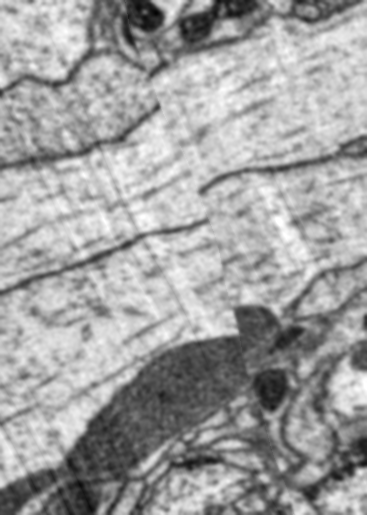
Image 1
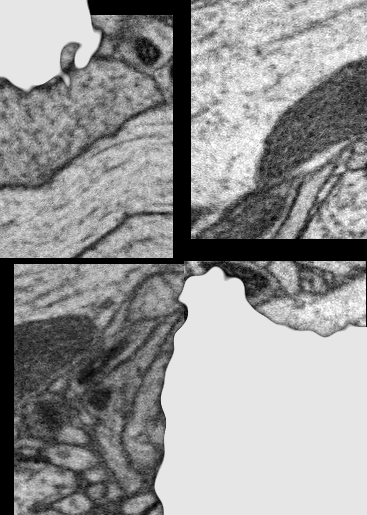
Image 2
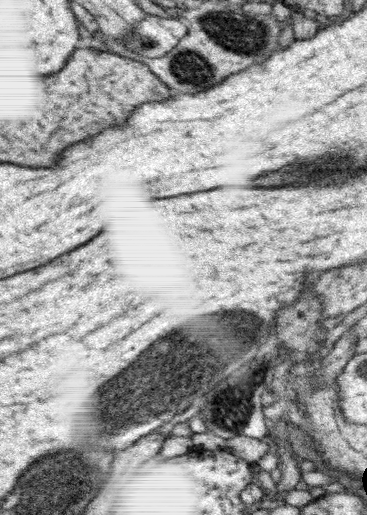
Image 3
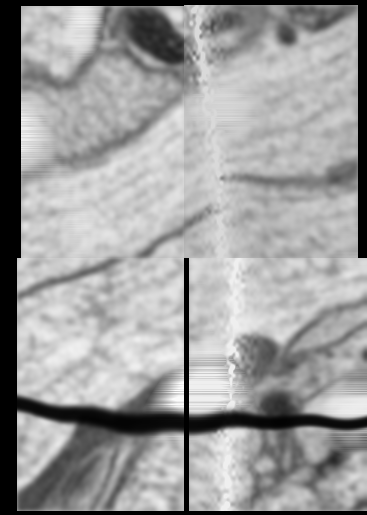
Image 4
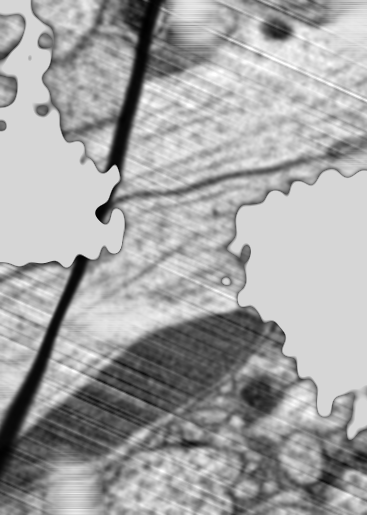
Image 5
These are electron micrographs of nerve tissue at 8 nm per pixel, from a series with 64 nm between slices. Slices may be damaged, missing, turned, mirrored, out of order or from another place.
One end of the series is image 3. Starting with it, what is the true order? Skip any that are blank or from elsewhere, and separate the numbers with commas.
3, 2, 1, 4, 5

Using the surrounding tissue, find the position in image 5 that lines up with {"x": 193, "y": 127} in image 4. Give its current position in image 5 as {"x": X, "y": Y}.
{"x": 178, "y": 105}

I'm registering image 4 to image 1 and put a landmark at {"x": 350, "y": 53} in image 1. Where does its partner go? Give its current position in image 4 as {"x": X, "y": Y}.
{"x": 346, "y": 67}

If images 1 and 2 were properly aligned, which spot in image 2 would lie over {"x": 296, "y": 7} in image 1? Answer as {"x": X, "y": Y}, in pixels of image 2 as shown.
{"x": 301, "y": 277}

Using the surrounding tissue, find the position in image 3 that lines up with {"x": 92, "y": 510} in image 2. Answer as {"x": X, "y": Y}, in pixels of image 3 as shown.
{"x": 266, "y": 500}

